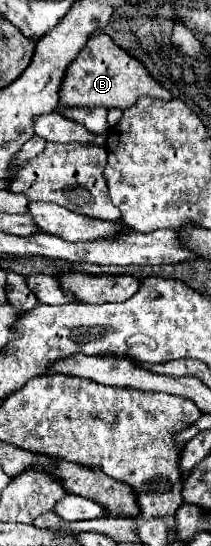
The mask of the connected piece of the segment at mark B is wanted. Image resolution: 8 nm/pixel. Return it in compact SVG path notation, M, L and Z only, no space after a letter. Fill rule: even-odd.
M92 36L88 44L80 50L76 60L68 66L62 90L60 90L60 104L64 108L122 108L134 106L140 96L152 96L160 100L172 100L172 94L156 82L146 66L122 50L110 36Z

